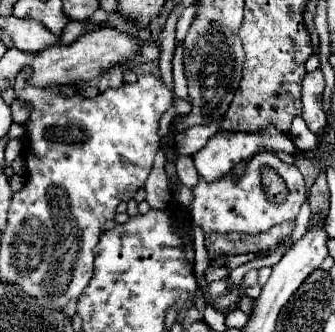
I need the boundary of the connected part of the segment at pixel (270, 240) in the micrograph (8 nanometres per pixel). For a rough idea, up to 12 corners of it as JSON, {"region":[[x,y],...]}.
{"region":[[295,222],[267,234],[207,234],[209,258],[265,252],[287,238]]}

